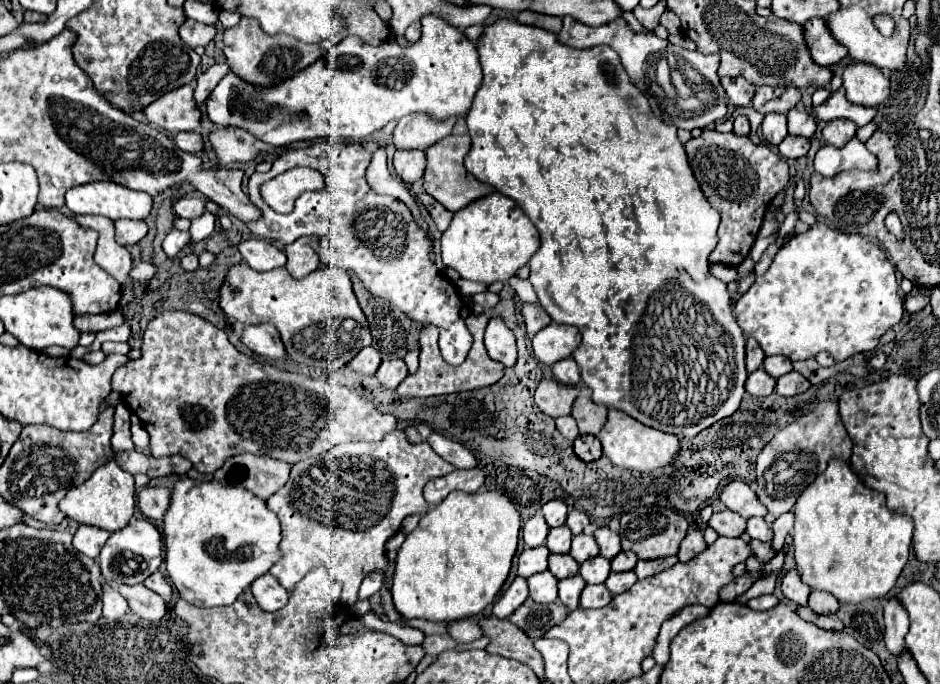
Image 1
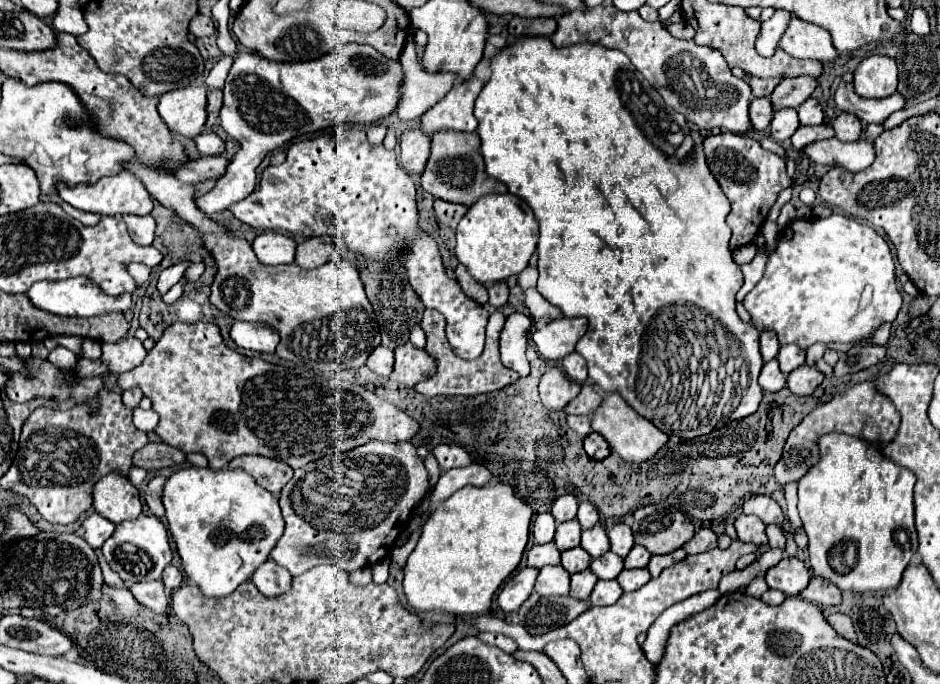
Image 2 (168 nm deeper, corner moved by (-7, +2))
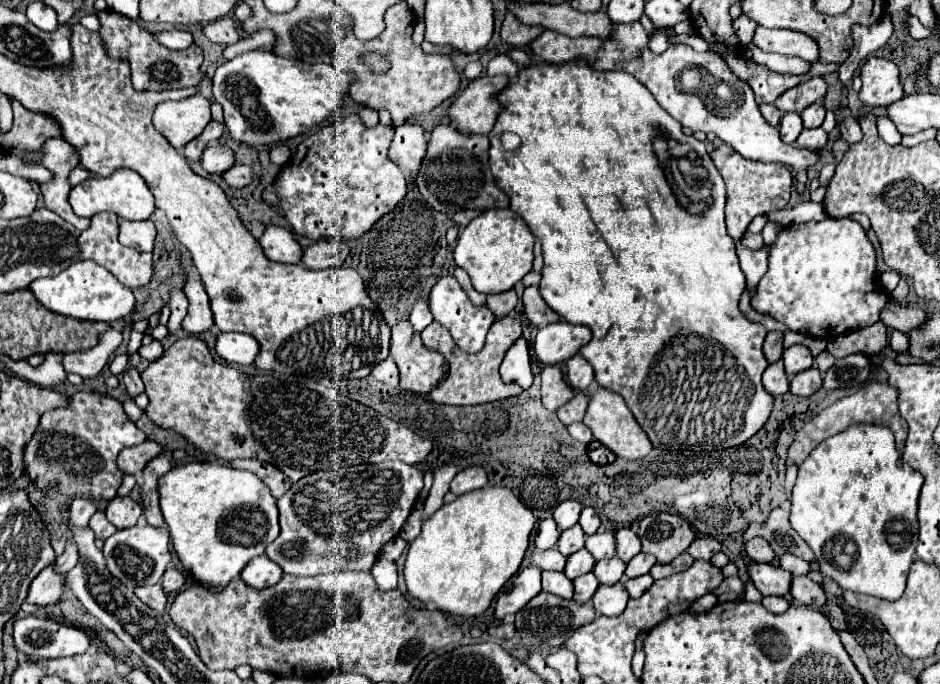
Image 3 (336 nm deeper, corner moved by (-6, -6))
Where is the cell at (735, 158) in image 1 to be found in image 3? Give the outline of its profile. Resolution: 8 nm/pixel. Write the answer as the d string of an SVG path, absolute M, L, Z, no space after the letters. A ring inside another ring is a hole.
M722 144L716 150L712 150L710 158L712 158L714 166L718 168L720 176L726 182L726 194L728 194L728 202L726 202L726 226L728 226L728 232L730 232L730 236L732 236L734 242L738 242L746 234L748 224L756 216L768 214L772 210L786 208L786 204L790 200L792 172L784 164L746 160L744 156L740 156L738 152L734 152L734 148L730 148L728 144Z

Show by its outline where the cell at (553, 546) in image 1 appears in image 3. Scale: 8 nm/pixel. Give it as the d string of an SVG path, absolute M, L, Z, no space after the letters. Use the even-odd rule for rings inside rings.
M574 524L572 528L564 530L560 534L560 540L558 540L558 550L564 554L564 556L570 556L578 550L584 548L584 540L586 540L586 534L584 530L580 528L580 524Z

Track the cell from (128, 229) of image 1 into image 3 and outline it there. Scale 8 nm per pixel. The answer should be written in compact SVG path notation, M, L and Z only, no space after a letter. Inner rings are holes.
M122 220L120 222L120 242L124 246L136 248L140 252L152 252L154 236L156 236L156 228L152 220L144 220L144 222Z

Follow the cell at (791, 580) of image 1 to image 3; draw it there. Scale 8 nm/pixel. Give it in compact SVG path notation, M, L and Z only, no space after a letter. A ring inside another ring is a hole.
M752 564L748 570L754 586L762 596L786 596L790 592L792 574L772 564Z

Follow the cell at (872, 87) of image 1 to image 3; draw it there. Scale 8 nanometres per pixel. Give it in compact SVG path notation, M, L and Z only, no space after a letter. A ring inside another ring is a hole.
M870 56L860 68L860 78L860 100L864 106L888 106L904 96L898 66L886 58Z

